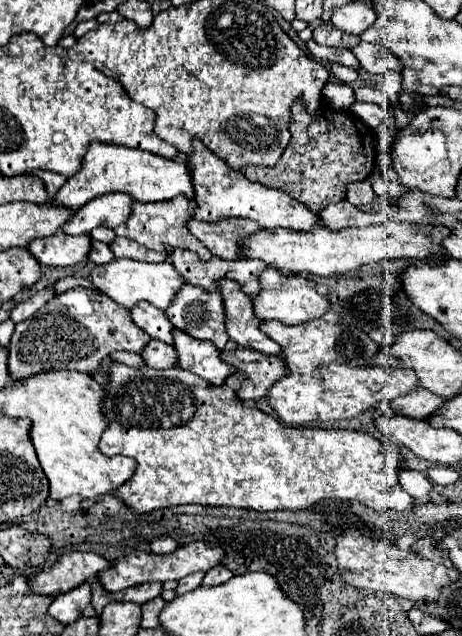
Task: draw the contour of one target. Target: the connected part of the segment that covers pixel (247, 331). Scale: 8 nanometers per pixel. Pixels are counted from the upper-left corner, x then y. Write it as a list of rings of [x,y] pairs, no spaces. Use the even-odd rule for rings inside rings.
[[[219,279],[217,287],[223,297],[225,331],[229,339],[235,341],[239,347],[249,347],[261,353],[271,353],[271,355],[281,353],[281,347],[273,343],[273,339],[269,339],[259,329],[261,321],[253,317],[251,299],[241,291],[239,283],[233,283],[231,279]]]

